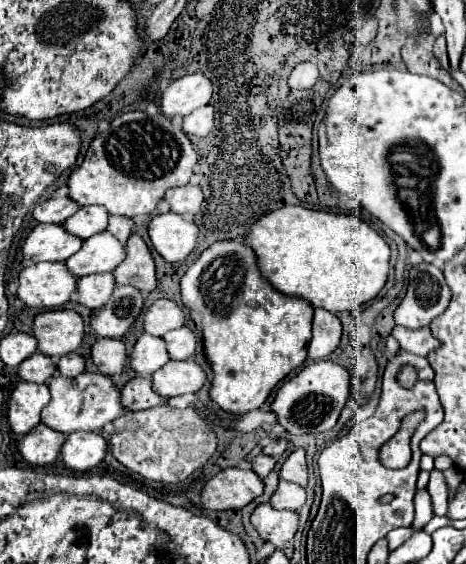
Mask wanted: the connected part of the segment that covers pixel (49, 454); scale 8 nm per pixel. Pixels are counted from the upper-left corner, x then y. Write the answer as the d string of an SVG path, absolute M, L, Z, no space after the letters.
M39 423L19 441L19 453L31 465L49 465L59 457L59 449L65 441L63 433L49 429L47 425Z

